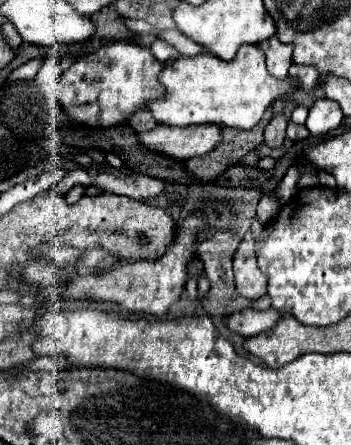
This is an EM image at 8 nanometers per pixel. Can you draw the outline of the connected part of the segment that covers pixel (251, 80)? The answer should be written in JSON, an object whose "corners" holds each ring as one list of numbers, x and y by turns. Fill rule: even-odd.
{"corners":[[244,44,238,54,232,60,222,60,214,54,202,54,202,56,182,56,178,58,172,68,164,66,160,74,160,82,166,86,166,98,164,100,154,100,148,110,154,114,158,124,168,124,168,126,190,126,190,124,220,124,220,126,230,126,230,128,240,128,240,130,250,130,254,128,266,108,274,104,276,100,288,100,290,94,294,94,300,84,298,78,286,76,284,80,278,80,266,72,266,56,260,48,254,44]]}

